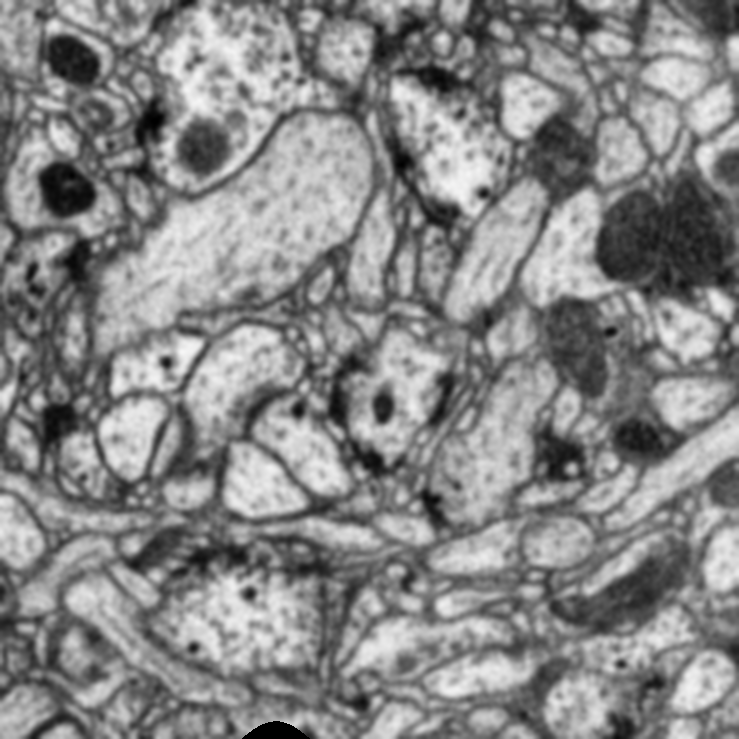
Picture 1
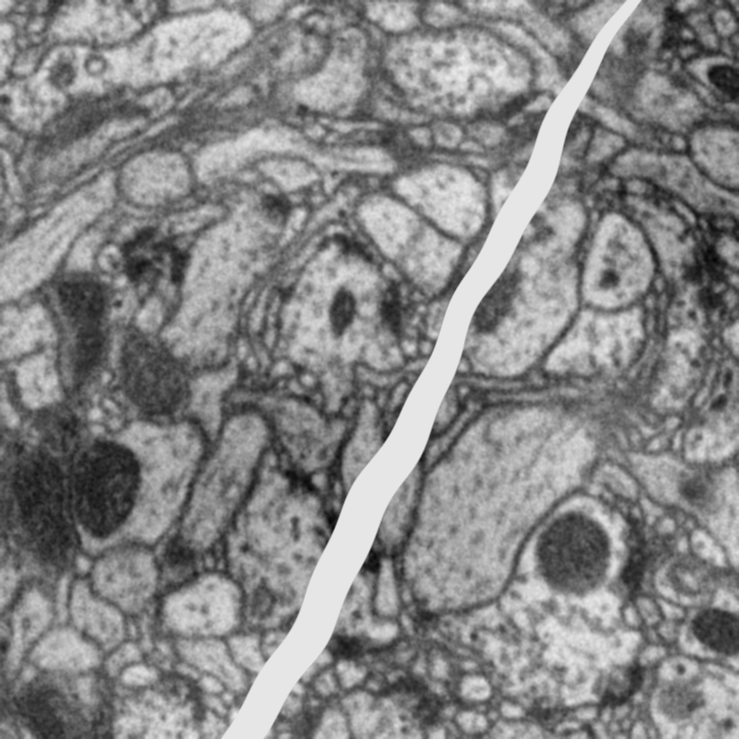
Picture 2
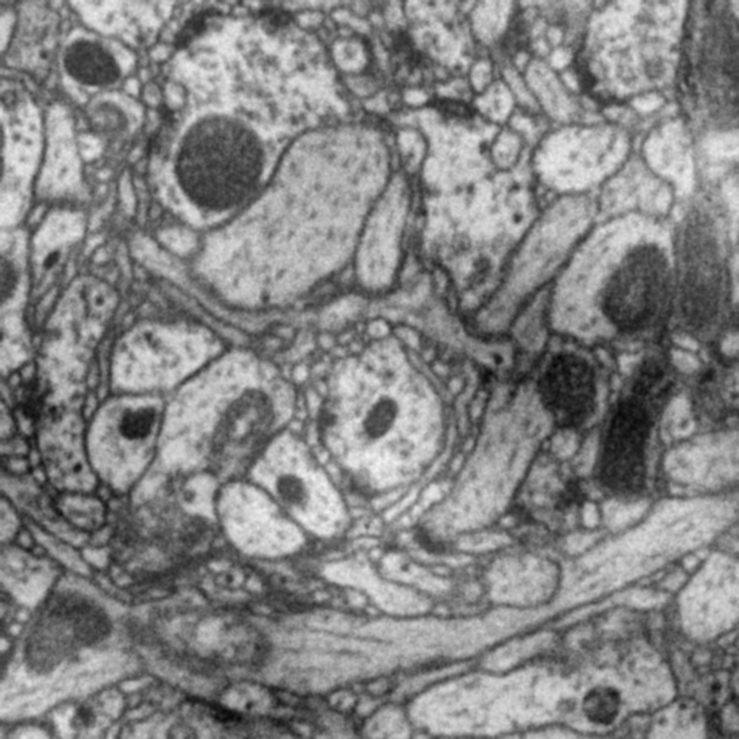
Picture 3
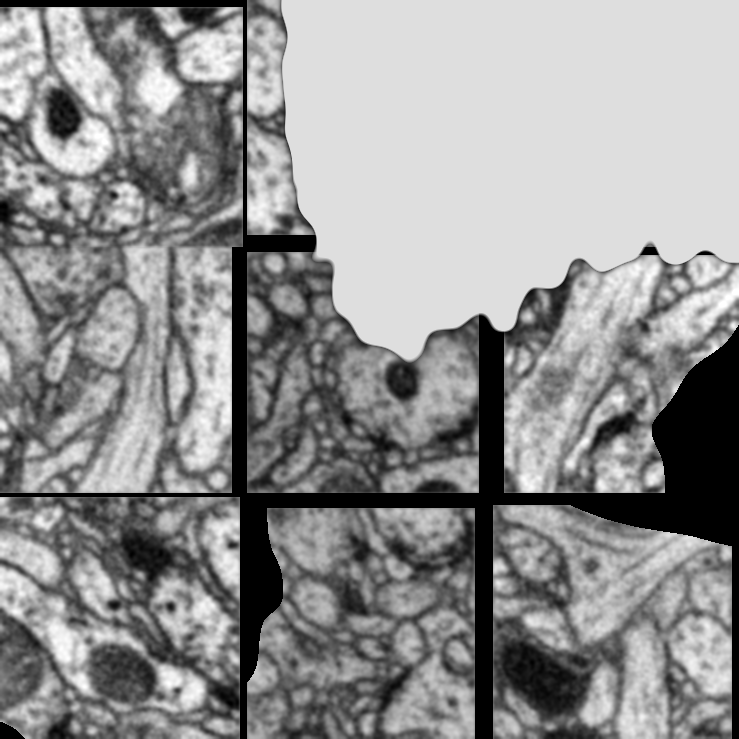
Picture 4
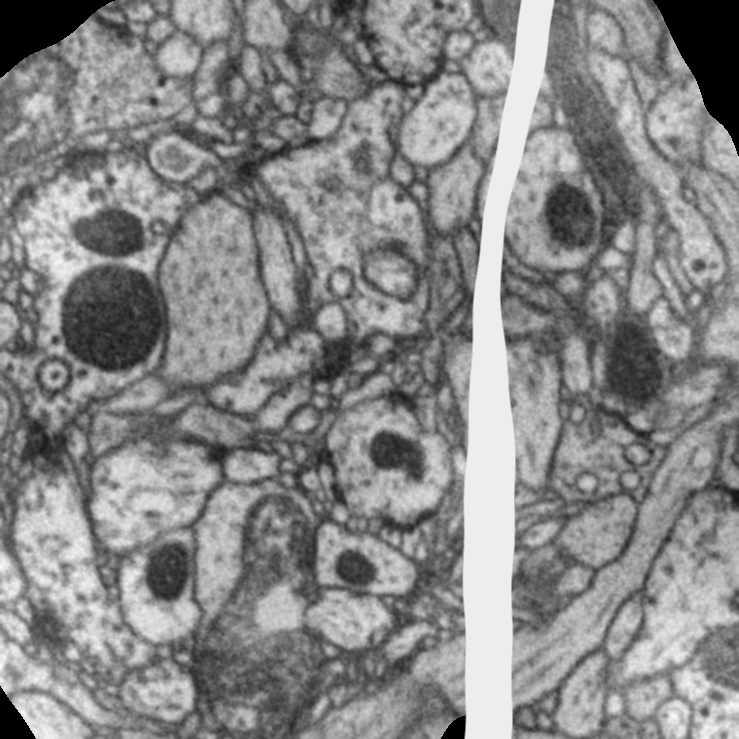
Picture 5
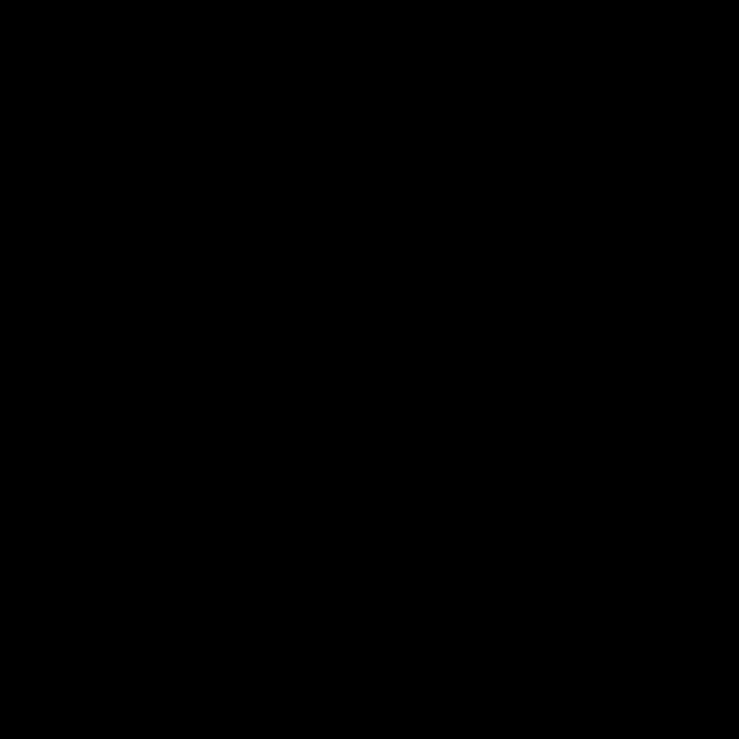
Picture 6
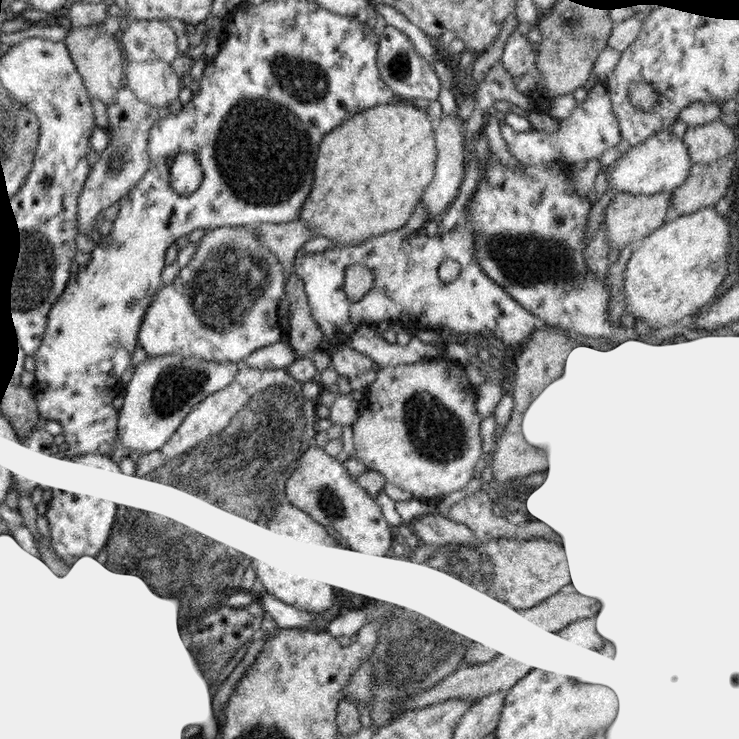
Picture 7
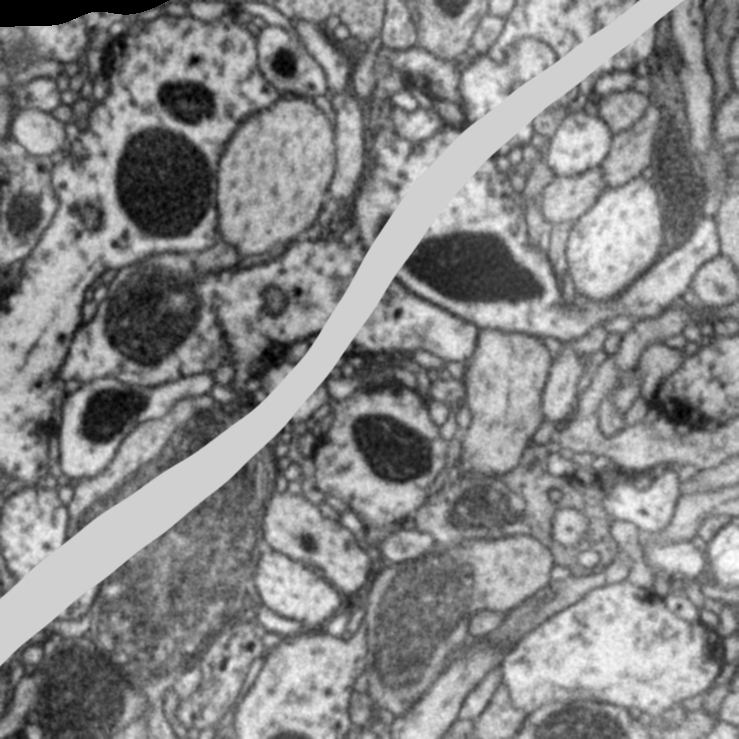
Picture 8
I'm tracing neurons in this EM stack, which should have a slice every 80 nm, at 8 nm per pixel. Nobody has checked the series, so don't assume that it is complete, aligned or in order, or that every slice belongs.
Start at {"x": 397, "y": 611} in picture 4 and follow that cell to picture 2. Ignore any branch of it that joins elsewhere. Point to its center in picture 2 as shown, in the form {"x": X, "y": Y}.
{"x": 210, "y": 655}

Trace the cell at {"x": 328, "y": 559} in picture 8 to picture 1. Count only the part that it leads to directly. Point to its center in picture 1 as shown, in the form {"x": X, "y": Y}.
{"x": 285, "y": 425}

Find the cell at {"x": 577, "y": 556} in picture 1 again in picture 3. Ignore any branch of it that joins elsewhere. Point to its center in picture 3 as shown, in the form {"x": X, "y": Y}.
{"x": 526, "y": 580}

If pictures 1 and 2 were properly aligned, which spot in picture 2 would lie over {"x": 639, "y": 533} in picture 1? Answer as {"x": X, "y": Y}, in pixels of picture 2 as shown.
{"x": 65, "y": 191}

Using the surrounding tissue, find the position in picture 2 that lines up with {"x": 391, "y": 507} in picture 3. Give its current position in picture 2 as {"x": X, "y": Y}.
{"x": 312, "y": 233}

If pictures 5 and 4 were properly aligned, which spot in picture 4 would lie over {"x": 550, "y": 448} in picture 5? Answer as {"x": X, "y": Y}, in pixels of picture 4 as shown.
{"x": 14, "y": 294}

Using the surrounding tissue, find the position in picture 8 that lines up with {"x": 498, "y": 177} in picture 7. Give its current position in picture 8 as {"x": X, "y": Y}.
{"x": 399, "y": 163}

